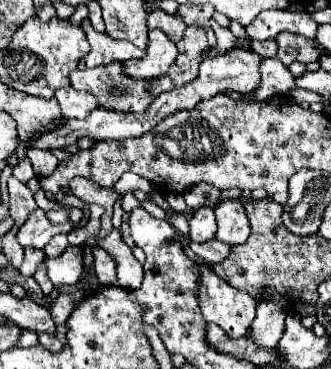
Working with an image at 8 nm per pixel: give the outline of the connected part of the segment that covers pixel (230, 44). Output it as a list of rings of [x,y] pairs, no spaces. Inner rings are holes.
[[[216,24],[216,26],[212,26],[212,30],[214,30],[214,34],[216,34],[216,38],[218,38],[218,44],[216,44],[216,48],[208,50],[208,54],[204,54],[202,60],[214,58],[214,56],[222,56],[224,52],[230,52],[232,48],[238,48],[238,38],[236,38],[228,28],[220,28],[220,26]]]

